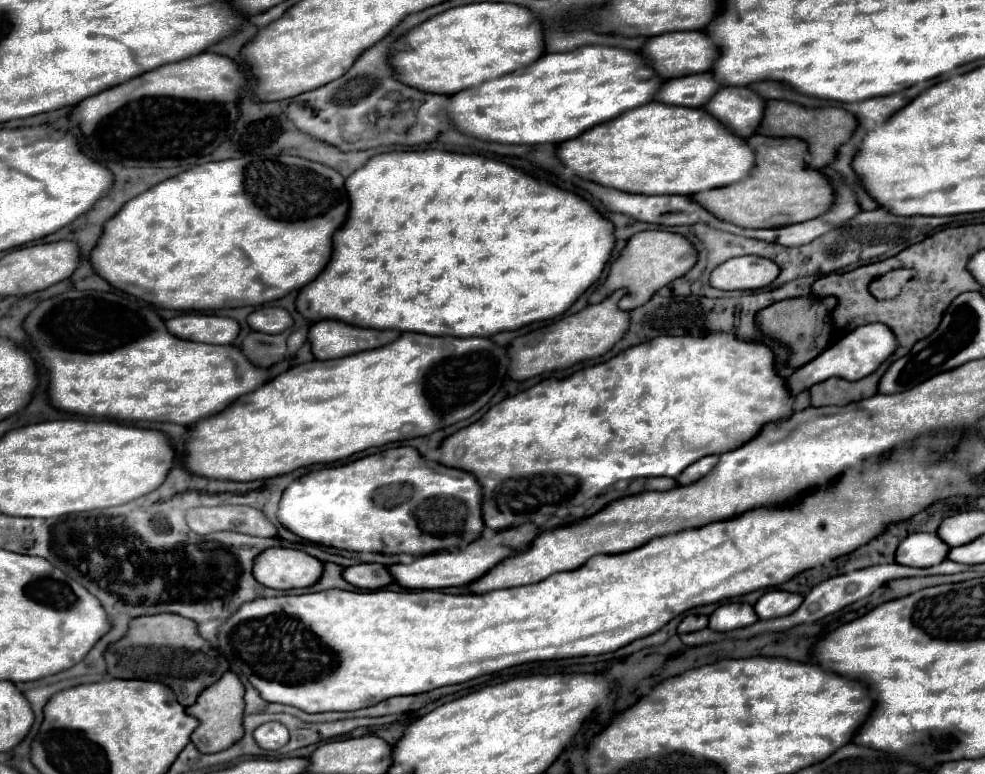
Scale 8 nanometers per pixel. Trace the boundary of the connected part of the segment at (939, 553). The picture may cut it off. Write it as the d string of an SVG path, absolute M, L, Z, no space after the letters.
M936 533L908 535L896 551L896 563L908 567L932 567L948 557L950 547Z

